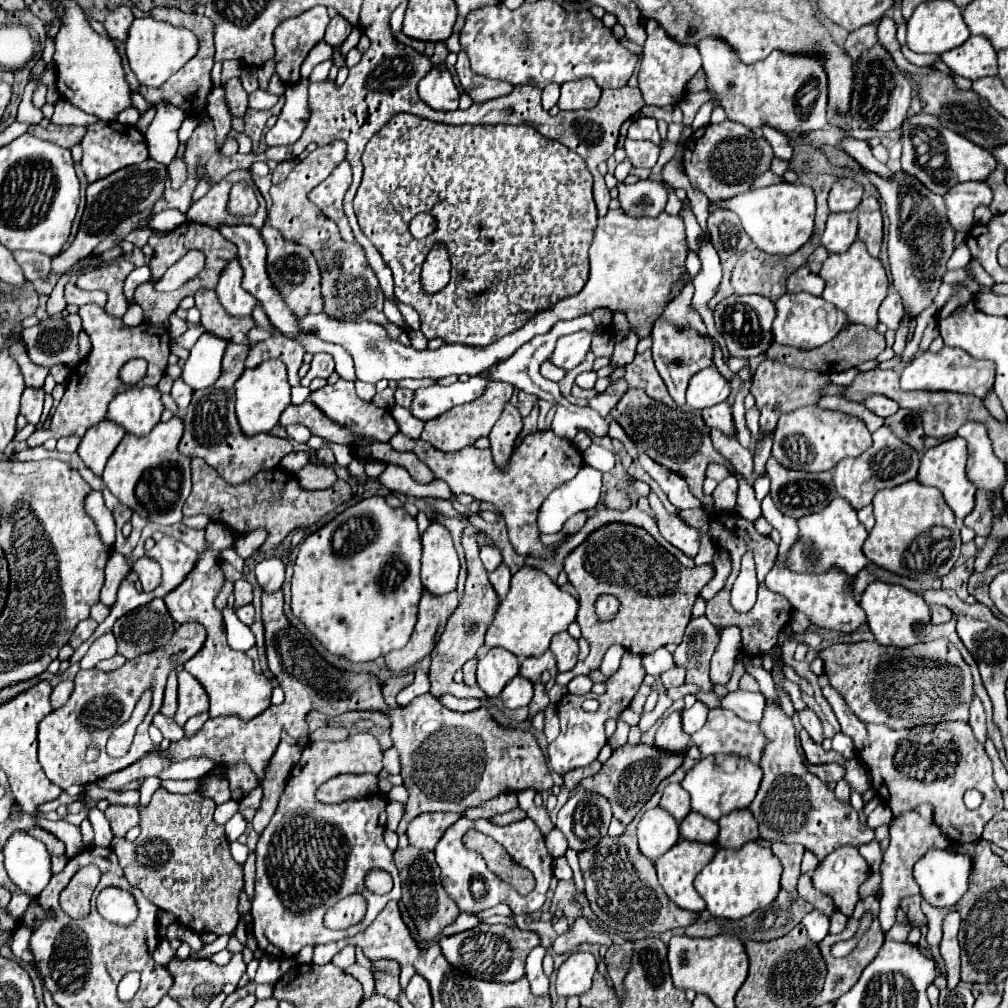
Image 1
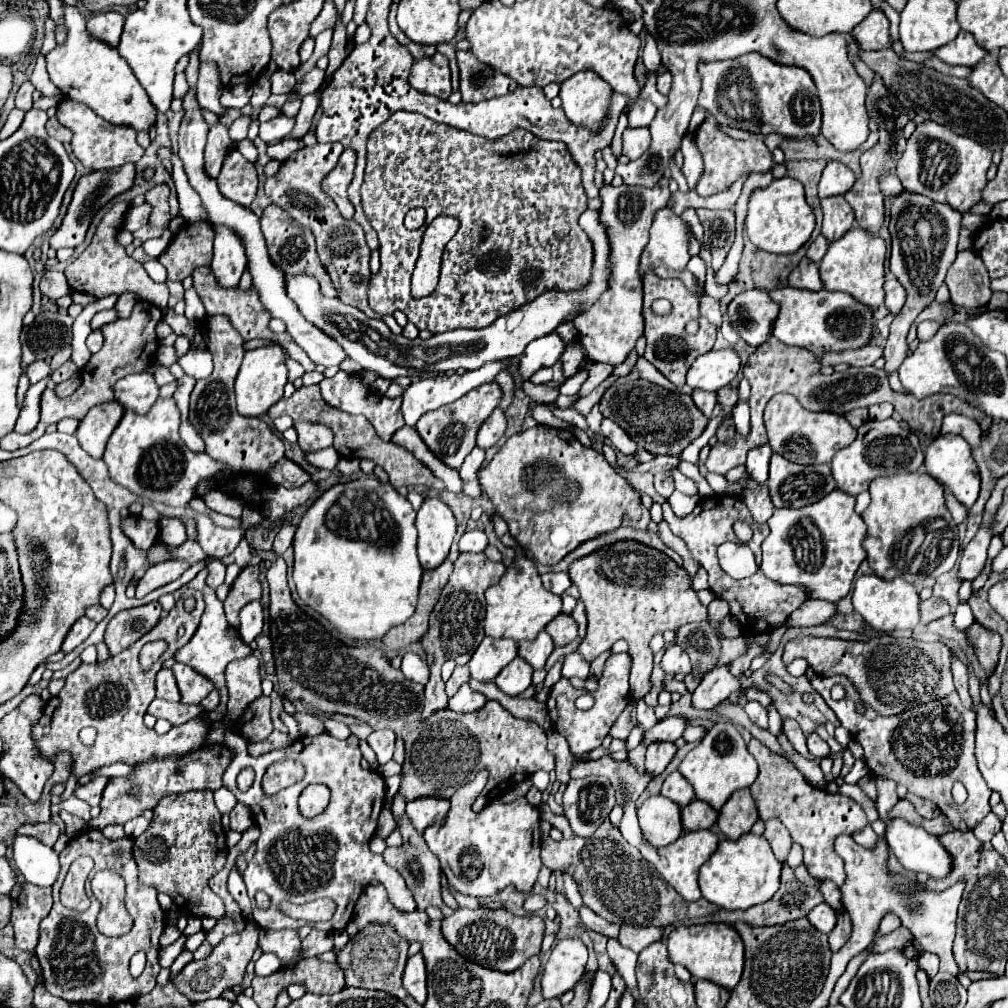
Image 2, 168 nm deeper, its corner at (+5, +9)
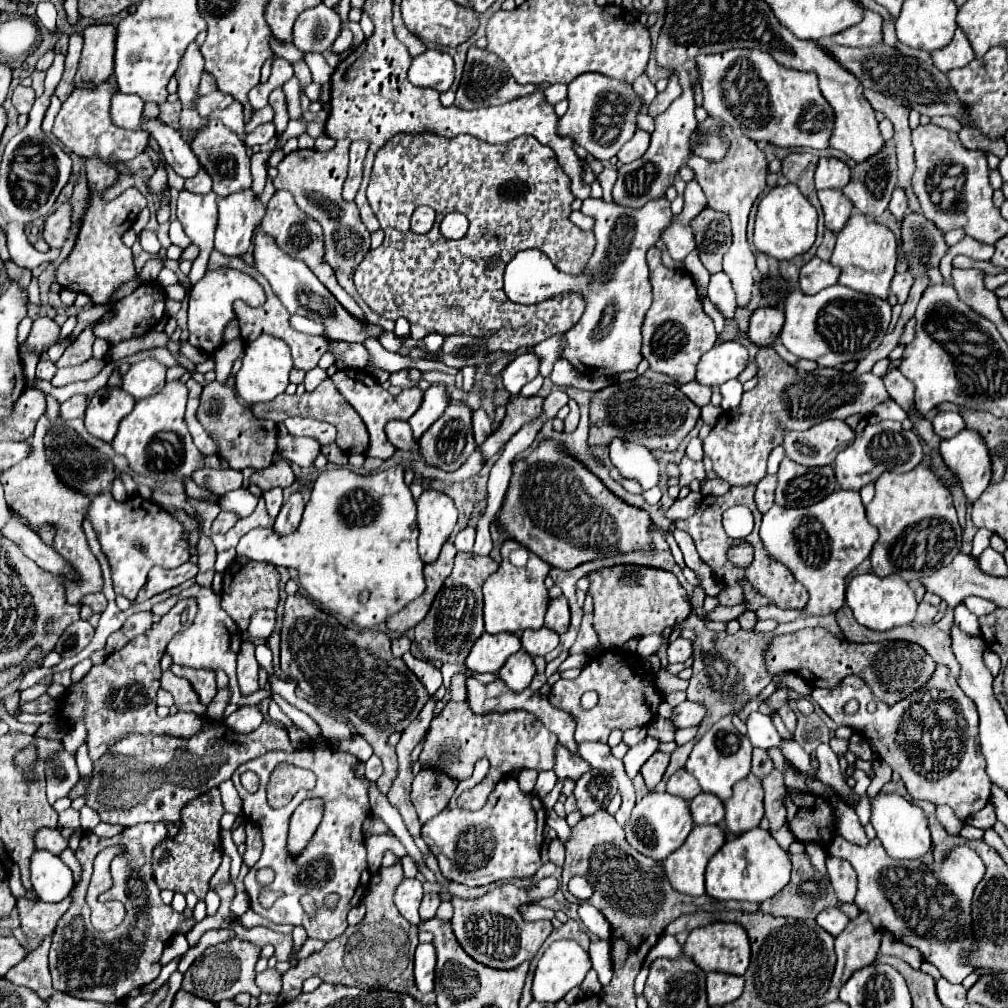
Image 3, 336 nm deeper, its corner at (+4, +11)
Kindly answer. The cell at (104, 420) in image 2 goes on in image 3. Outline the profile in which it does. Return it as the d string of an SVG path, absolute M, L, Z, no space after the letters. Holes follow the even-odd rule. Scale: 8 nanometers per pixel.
M101 388L89 398L89 406L85 412L85 426L87 430L105 440L111 442L117 434L119 422L133 410L135 398L123 388Z

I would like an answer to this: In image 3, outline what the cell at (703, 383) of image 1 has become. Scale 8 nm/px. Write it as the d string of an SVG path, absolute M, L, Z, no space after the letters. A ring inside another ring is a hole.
M723 342L703 354L697 368L697 382L721 386L729 378L737 378L747 368L749 352L739 342Z

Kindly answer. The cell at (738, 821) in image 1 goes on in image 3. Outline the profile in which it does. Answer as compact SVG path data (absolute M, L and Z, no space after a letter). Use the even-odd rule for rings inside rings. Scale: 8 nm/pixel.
M753 774L739 780L733 788L733 796L725 804L725 824L731 832L743 834L759 826L763 818L763 786Z

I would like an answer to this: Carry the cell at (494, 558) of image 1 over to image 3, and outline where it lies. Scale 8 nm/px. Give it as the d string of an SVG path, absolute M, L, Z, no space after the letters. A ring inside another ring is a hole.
M469 524L467 528L463 528L457 536L455 536L455 546L457 550L463 552L471 552L473 550L473 542L475 542L475 528Z

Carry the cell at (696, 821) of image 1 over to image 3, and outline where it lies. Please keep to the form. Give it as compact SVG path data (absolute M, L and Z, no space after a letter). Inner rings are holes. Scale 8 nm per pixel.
M701 792L699 796L695 796L689 802L689 806L691 806L691 814L693 814L695 824L719 824L725 816L723 802L715 794Z

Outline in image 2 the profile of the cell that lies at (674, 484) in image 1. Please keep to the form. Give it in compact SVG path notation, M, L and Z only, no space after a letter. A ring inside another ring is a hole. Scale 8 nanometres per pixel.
M672 468L670 470L670 476L674 478L674 486L676 486L676 490L680 490L682 494L696 494L698 490L696 490L696 486L694 486L694 482L690 482L690 478L686 478L678 468Z

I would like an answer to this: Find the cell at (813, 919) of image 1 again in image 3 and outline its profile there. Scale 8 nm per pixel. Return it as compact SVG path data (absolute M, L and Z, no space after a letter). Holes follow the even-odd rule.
M827 908L817 916L817 924L827 930L831 936L839 936L839 932L843 932L843 928L849 924L849 918L841 912L841 908Z

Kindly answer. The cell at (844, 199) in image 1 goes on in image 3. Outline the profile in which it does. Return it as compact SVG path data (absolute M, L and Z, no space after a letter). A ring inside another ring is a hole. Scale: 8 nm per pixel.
M819 158L815 170L815 188L843 188L849 182L849 168L837 158Z

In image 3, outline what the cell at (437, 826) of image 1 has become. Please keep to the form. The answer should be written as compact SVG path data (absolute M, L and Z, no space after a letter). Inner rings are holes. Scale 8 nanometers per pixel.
M421 768L413 780L411 798L419 812L421 820L429 820L429 816L439 814L453 796L457 788L457 780L443 772L431 772L431 768Z

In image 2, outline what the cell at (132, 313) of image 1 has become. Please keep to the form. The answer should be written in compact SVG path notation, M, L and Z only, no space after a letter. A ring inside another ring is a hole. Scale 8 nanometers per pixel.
M110 308L110 310L102 310L102 312L98 312L98 314L92 318L92 328L100 328L102 324L112 322L112 320L116 320L116 318L118 318L118 312L116 312L114 308Z

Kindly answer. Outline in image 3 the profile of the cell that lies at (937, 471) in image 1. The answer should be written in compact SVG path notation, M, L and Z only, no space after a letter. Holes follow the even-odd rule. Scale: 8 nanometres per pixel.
M971 428L941 442L941 458L957 470L961 488L969 500L977 500L991 482L991 458L985 440Z

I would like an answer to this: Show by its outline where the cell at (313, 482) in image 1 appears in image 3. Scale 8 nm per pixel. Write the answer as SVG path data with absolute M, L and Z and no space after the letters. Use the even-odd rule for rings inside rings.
M279 460L275 464L271 464L269 468L265 470L257 470L253 476L251 476L251 482L257 484L261 490L271 490L275 486L279 488L287 488L291 486L295 480L293 476L293 470L291 466L285 462L285 460Z

